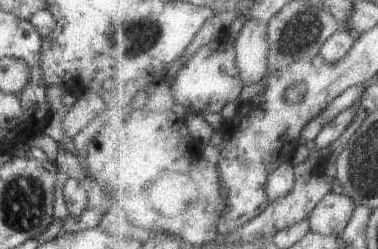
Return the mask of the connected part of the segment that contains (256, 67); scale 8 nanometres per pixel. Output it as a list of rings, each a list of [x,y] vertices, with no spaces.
[[[250,19],[237,38],[237,57],[243,81],[258,84],[270,76],[270,22]]]

